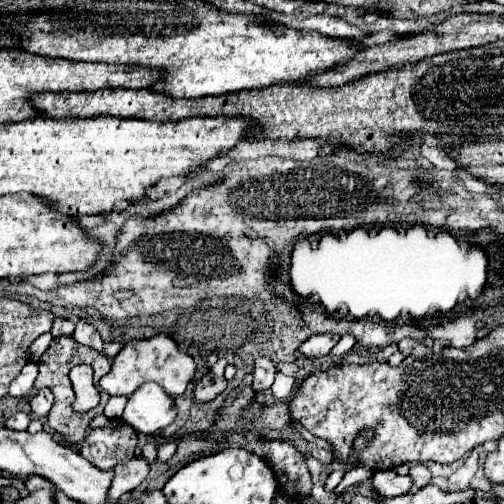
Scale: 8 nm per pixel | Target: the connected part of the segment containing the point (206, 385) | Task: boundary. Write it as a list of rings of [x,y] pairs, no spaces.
[[[220,358],[212,370],[196,384],[194,388],[194,396],[196,400],[200,402],[208,402],[208,400],[214,400],[224,388],[226,388],[226,378],[224,378],[224,370],[228,362],[224,358]]]

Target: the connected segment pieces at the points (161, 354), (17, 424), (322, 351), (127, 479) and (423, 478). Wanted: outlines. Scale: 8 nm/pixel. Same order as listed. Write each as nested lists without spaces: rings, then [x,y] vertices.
[[[158,334],[150,340],[130,340],[114,358],[110,372],[100,378],[100,388],[106,390],[110,396],[130,396],[144,382],[156,382],[166,390],[166,394],[176,398],[184,394],[194,374],[196,362],[192,360],[192,356],[180,352],[176,342],[166,334]]]
[[[16,412],[16,414],[12,414],[8,420],[6,420],[6,428],[10,428],[10,430],[26,430],[28,428],[28,424],[30,424],[30,414],[26,414],[26,412]]]
[[[314,334],[306,342],[302,342],[298,350],[306,358],[322,358],[322,356],[328,356],[328,352],[336,346],[338,340],[340,338],[334,334]]]
[[[136,454],[134,458],[120,462],[114,466],[114,480],[108,490],[108,500],[118,502],[118,498],[126,492],[134,492],[150,474],[150,464],[142,454]]]
[[[416,464],[416,466],[410,468],[410,476],[412,476],[416,488],[424,488],[424,486],[428,486],[428,482],[432,478],[432,472],[424,464]]]

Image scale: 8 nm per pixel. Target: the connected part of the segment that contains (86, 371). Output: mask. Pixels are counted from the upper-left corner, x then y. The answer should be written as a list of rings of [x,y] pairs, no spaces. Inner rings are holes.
[[[78,364],[70,370],[70,380],[74,386],[74,392],[78,398],[100,398],[100,392],[96,390],[92,382],[92,370],[86,364]]]

